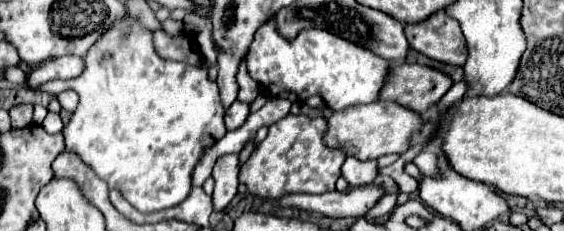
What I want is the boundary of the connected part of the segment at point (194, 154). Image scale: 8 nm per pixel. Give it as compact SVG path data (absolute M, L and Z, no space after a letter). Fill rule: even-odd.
M126 16L112 30L108 30L86 54L86 70L76 80L50 80L39 91L58 95L72 88L80 96L80 104L64 126L66 150L78 154L98 178L102 178L110 190L118 190L138 212L158 212L180 204L192 190L192 172L202 160L204 152L214 146L227 132L223 121L224 110L218 84L208 78L202 66L190 66L186 62L162 60L154 46L150 30L134 18Z

